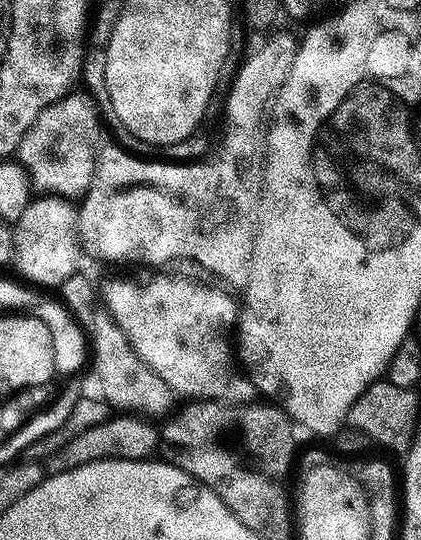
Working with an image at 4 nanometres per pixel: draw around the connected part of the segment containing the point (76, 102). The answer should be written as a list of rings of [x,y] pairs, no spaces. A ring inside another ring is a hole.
[[[78,94],[65,95],[60,101],[48,105],[48,109],[36,117],[20,141],[16,159],[30,175],[35,192],[59,197],[81,197],[90,187],[100,146],[98,134],[102,127],[98,124],[100,112],[97,103],[89,94]]]

